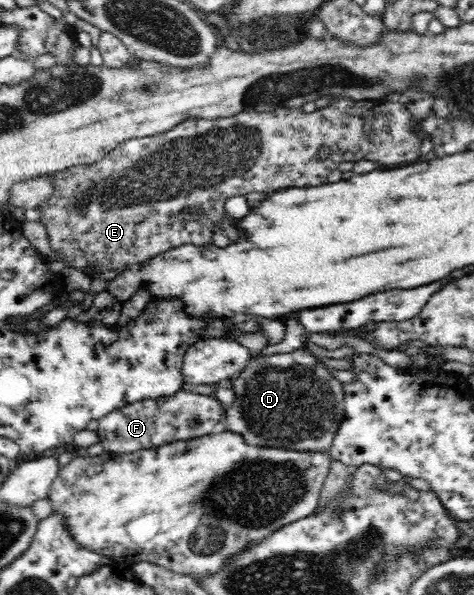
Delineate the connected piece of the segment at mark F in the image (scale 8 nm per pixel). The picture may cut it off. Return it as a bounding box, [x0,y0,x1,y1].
[97,389,224,453]

